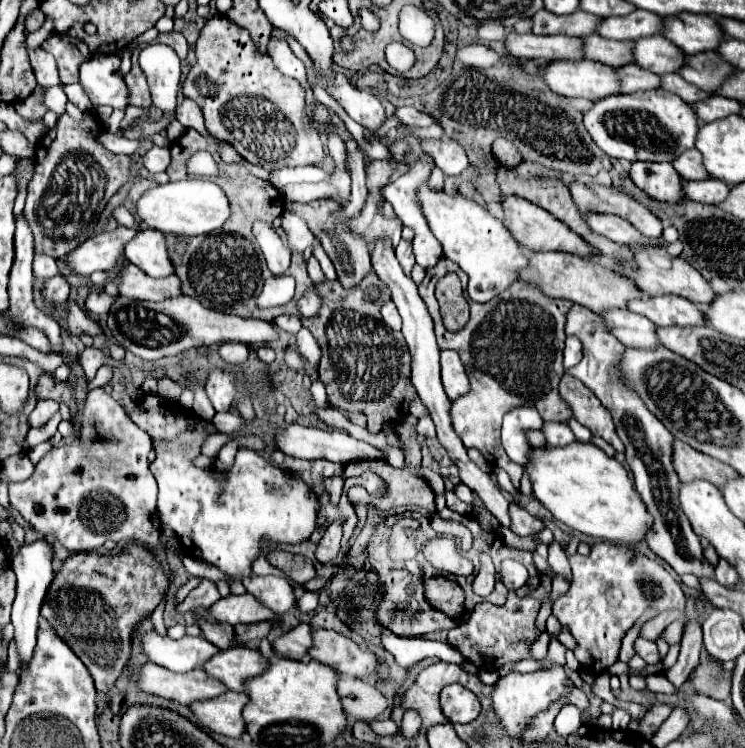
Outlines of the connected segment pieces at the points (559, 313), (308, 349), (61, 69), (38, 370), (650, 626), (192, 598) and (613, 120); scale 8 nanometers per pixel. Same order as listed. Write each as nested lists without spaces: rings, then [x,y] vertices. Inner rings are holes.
[[[516,281],[504,293],[500,293],[494,301],[488,301],[486,305],[482,305],[480,311],[472,311],[468,325],[456,335],[448,333],[442,325],[436,325],[436,339],[438,339],[440,349],[454,349],[460,355],[462,363],[468,367],[468,377],[470,377],[470,391],[458,397],[456,401],[452,401],[452,407],[450,407],[454,431],[462,439],[466,449],[472,449],[472,447],[478,449],[490,465],[504,469],[510,475],[516,489],[520,489],[524,467],[512,463],[506,457],[504,447],[500,443],[500,425],[502,425],[504,413],[516,405],[534,405],[544,421],[568,421],[572,417],[572,411],[568,409],[564,401],[560,401],[560,395],[558,395],[558,381],[564,375],[564,367],[562,367],[564,303],[566,303],[566,313],[568,313],[570,307],[574,305],[572,301],[546,297],[540,293],[538,287],[528,285],[524,281]]]
[[[300,329],[300,333],[296,335],[296,349],[302,355],[302,359],[306,361],[306,365],[310,369],[318,369],[320,365],[320,357],[322,357],[322,349],[318,345],[318,341],[312,337],[312,333],[308,329]]]
[[[54,33],[50,39],[42,43],[42,49],[56,57],[60,83],[76,83],[78,81],[78,65],[92,57],[87,45],[80,39],[70,39],[66,35]]]
[[[12,357],[12,359],[6,359],[6,361],[8,361],[8,363],[14,363],[14,365],[24,367],[24,369],[30,373],[30,385],[32,385],[32,387],[36,387],[38,377],[42,377],[42,375],[46,373],[42,367],[38,367],[36,363],[32,363],[30,359],[24,359],[24,357]]]
[[[668,611],[668,613],[660,613],[658,617],[654,617],[654,619],[650,619],[650,621],[646,621],[644,625],[642,625],[642,629],[640,629],[640,635],[644,637],[644,639],[650,639],[650,641],[656,641],[658,637],[660,637],[660,633],[672,623],[672,621],[676,621],[676,619],[682,619],[684,617],[684,613],[680,613],[680,611]]]
[[[202,579],[202,583],[194,591],[190,591],[190,595],[184,599],[184,603],[180,603],[176,607],[176,611],[178,611],[178,615],[184,615],[184,613],[194,613],[198,609],[208,609],[218,599],[220,599],[220,593],[218,593],[216,585],[208,579]]]
[[[664,89],[640,91],[630,95],[612,95],[602,97],[600,101],[592,101],[592,107],[584,113],[584,127],[588,129],[592,141],[610,157],[626,159],[626,161],[674,161],[680,153],[694,147],[694,137],[698,133],[698,119],[694,109],[684,103],[674,93]]]

